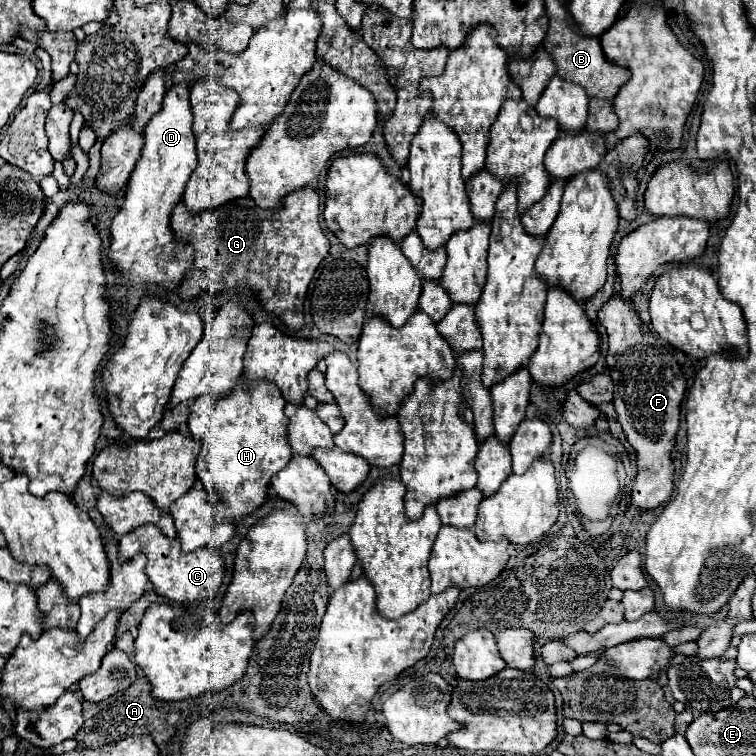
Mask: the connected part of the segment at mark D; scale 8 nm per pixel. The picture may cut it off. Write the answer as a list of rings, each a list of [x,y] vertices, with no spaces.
[[[180,83],[180,87],[170,87],[166,91],[162,109],[144,129],[146,143],[130,175],[124,205],[112,219],[112,245],[108,257],[124,273],[124,283],[158,283],[174,289],[194,265],[192,245],[178,241],[170,227],[172,209],[196,169],[196,141],[192,135],[192,105],[188,103],[188,95],[190,83]]]

